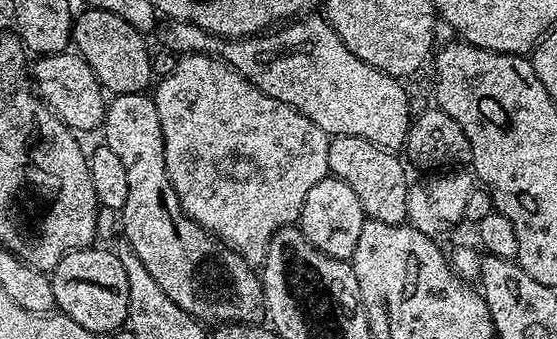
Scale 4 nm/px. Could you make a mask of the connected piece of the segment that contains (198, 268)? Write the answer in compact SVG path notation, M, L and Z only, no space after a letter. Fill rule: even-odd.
M146 92L121 93L112 96L107 108L105 143L117 151L121 164L125 167L125 175L129 175L129 199L121 210L123 217L123 233L127 236L126 244L145 263L145 271L157 279L161 291L177 303L185 312L204 322L210 323L255 323L265 313L263 283L258 272L253 270L252 262L237 249L222 240L208 234L203 226L187 216L175 187L171 184L171 176L167 173L167 153L164 149L163 127L155 110L154 96Z

